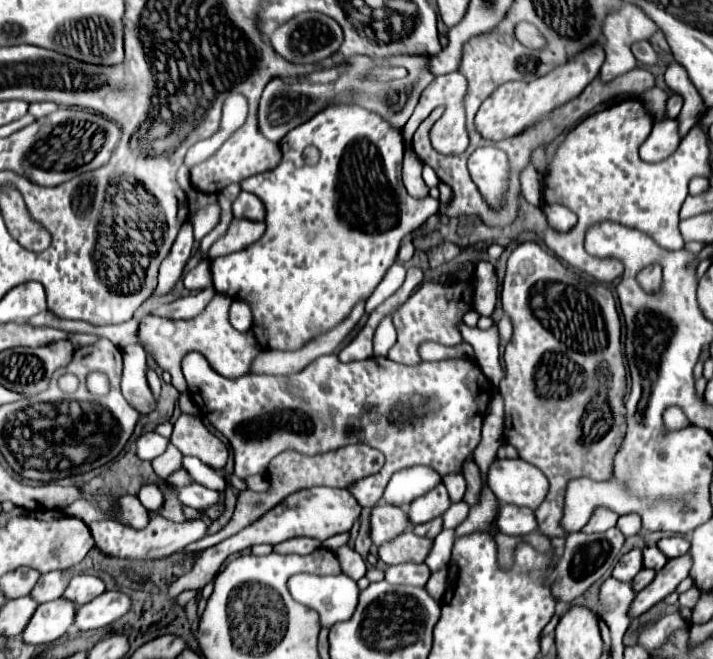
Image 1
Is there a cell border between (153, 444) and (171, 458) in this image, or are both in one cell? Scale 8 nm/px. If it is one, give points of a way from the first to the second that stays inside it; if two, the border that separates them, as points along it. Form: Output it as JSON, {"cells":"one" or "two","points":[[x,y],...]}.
{"cells":"two","points":[[152,462],[153,460],[155,460],[155,458],[158,458],[161,454],[163,454],[163,452],[165,452],[170,441]]}

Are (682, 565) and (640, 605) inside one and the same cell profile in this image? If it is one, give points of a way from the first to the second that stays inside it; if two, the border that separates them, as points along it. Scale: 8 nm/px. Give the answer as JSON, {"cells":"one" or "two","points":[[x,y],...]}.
{"cells":"one","points":[[668,576],[662,591]]}

